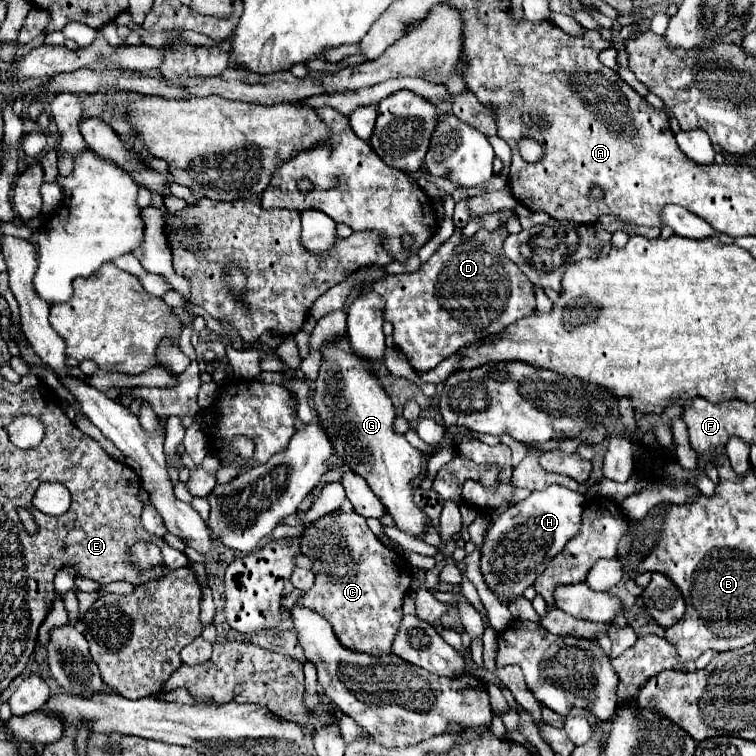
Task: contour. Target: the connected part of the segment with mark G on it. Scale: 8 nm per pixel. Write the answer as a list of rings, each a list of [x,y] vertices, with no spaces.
[[[346,337],[324,345],[322,355],[324,363],[316,379],[314,407],[324,427],[328,427],[328,435],[340,457],[338,463],[350,463],[352,471],[362,475],[372,491],[376,491],[388,513],[394,517],[396,527],[420,539],[426,515],[412,501],[410,481],[420,475],[432,455],[412,447],[404,435],[392,431],[392,421],[396,417],[394,405],[382,391],[378,379],[370,373],[368,365],[362,363],[360,357],[348,353]]]

